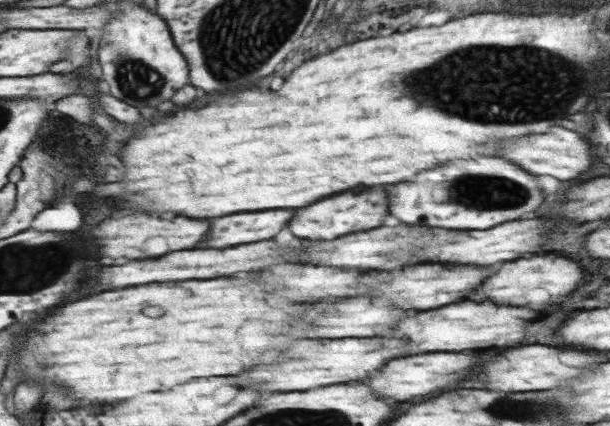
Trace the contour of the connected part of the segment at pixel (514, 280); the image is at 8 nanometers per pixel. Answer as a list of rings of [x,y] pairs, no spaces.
[[[531,257],[531,259],[521,259],[521,261],[511,261],[505,263],[495,275],[491,275],[487,279],[487,283],[483,283],[475,293],[469,295],[469,299],[473,301],[483,301],[483,295],[493,301],[493,303],[501,303],[503,305],[527,305],[531,309],[545,309],[553,303],[563,301],[563,297],[567,297],[571,291],[575,291],[577,287],[581,287],[585,281],[583,277],[583,269],[581,265],[577,265],[575,261],[567,259],[567,257]]]

